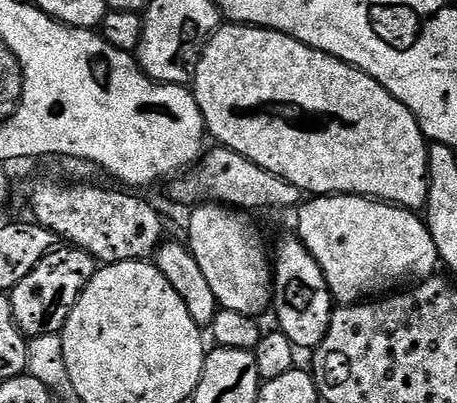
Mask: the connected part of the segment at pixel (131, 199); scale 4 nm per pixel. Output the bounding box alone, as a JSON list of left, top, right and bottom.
[31,180,164,265]

